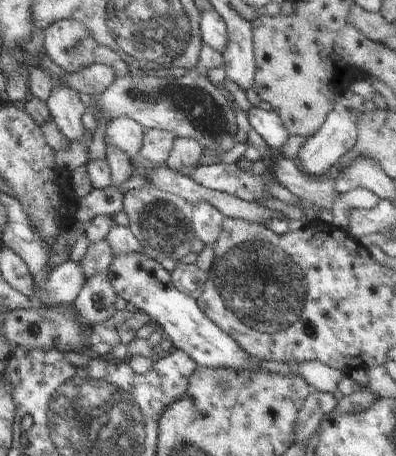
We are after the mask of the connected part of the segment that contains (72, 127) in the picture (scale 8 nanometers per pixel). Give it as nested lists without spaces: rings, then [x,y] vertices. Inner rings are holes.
[[[60,85],[52,91],[47,104],[56,125],[69,140],[82,141],[88,135],[88,129],[82,121],[86,107],[74,89],[70,89],[68,85]]]

